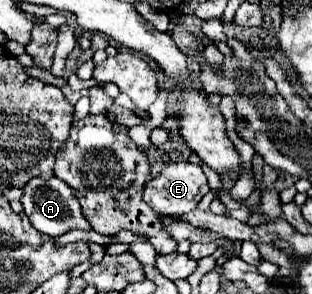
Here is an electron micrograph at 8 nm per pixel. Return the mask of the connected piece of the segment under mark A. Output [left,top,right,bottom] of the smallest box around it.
[22,178,92,238]

